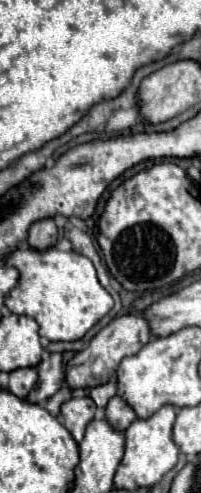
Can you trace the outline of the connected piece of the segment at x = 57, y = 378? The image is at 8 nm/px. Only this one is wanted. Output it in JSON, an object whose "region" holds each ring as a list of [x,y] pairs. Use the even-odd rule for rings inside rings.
{"region":[[[58,352],[48,354],[38,364],[38,384],[32,388],[28,402],[42,402],[42,400],[54,396],[54,392],[60,390],[62,382],[64,382],[62,354],[58,354]]]}

